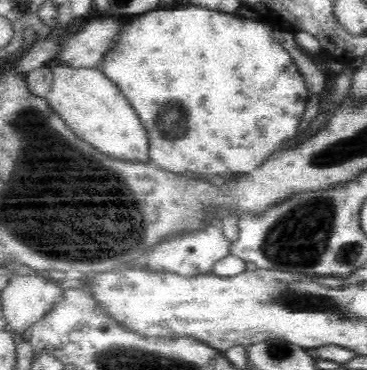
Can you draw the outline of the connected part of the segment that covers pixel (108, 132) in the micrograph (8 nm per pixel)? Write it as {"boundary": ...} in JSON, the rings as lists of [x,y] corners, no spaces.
{"boundary":[[[50,65],[53,72],[53,83],[49,93],[46,95],[48,104],[54,111],[83,141],[91,143],[99,151],[113,155],[115,159],[125,161],[150,161],[148,154],[147,131],[141,121],[139,114],[135,113],[129,100],[121,93],[114,81],[111,81],[98,67],[69,67],[68,65]]]}

